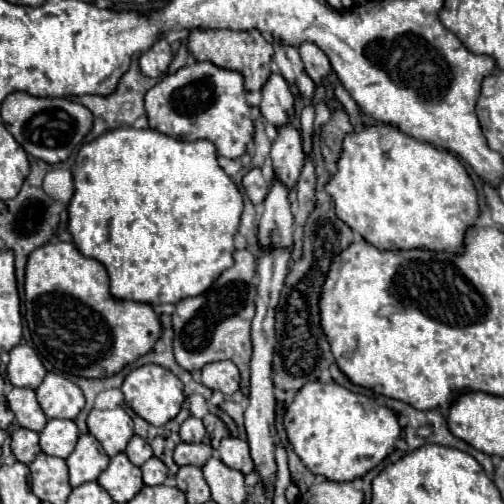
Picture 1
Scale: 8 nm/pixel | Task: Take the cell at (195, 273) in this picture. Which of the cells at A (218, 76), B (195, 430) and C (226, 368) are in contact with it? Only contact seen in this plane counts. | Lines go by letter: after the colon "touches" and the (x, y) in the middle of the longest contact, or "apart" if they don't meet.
A: touches (187, 141)
B: apart
C: apart

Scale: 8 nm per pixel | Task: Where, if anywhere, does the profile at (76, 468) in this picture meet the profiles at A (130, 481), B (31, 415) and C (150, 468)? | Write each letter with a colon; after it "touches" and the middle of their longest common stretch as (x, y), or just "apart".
A: touches (104, 469)
B: apart
C: apart

